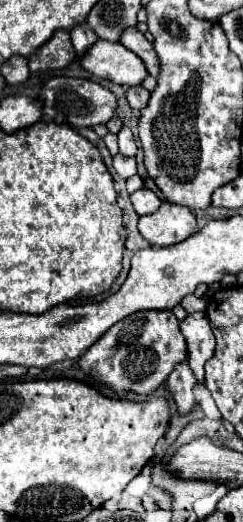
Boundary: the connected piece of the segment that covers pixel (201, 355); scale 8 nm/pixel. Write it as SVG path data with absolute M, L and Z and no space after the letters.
M205 312L187 314L187 318L181 322L181 332L187 340L189 348L189 368L193 370L193 376L197 378L197 384L203 384L203 366L215 352L215 338L209 326L209 318Z

